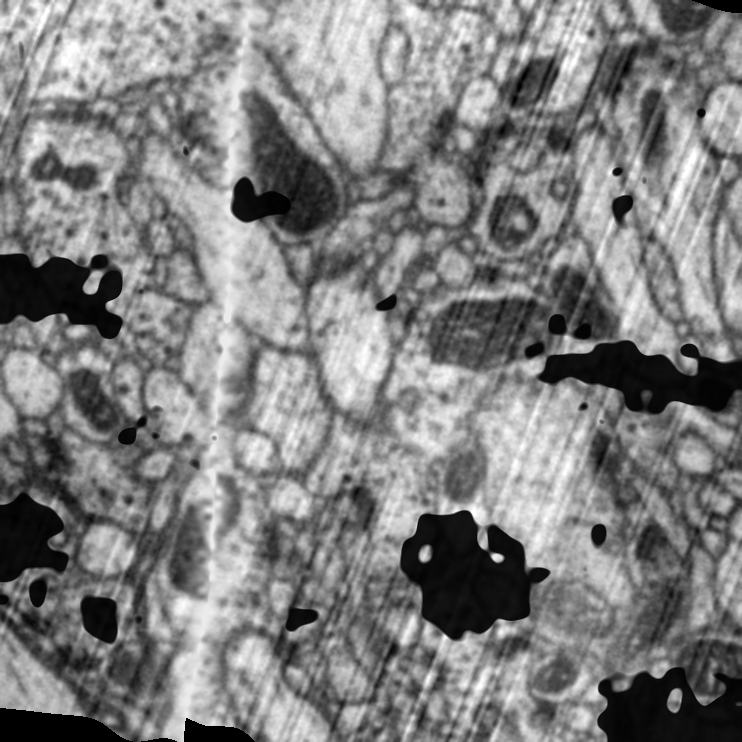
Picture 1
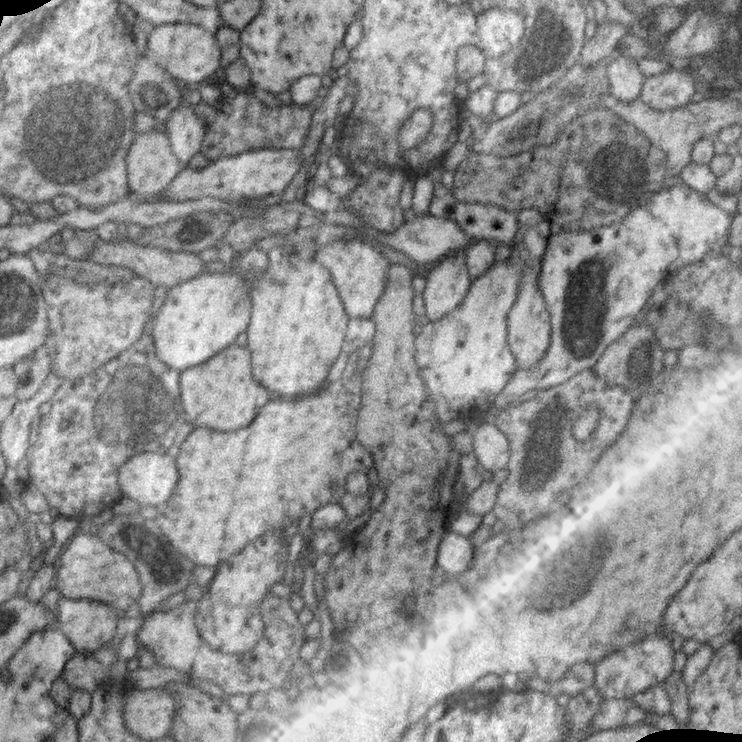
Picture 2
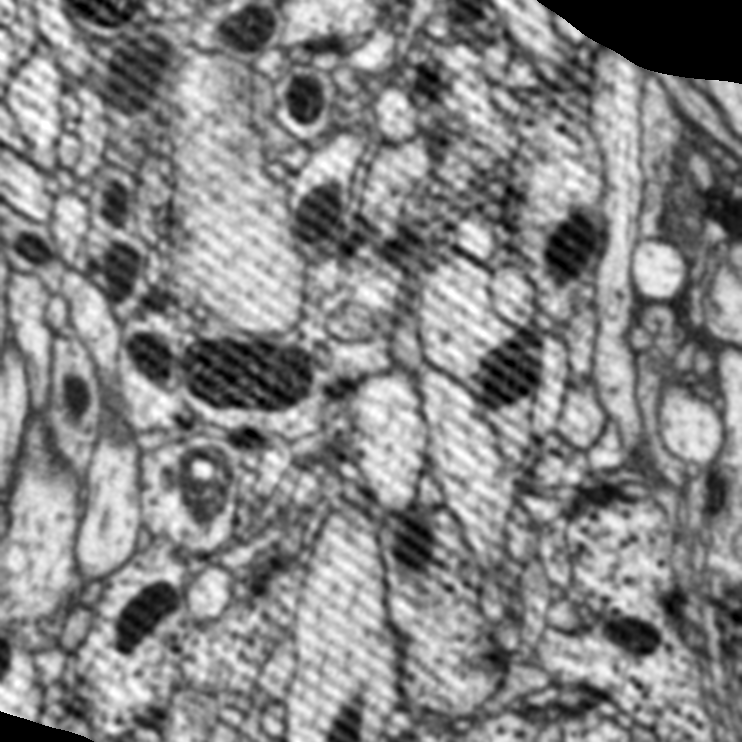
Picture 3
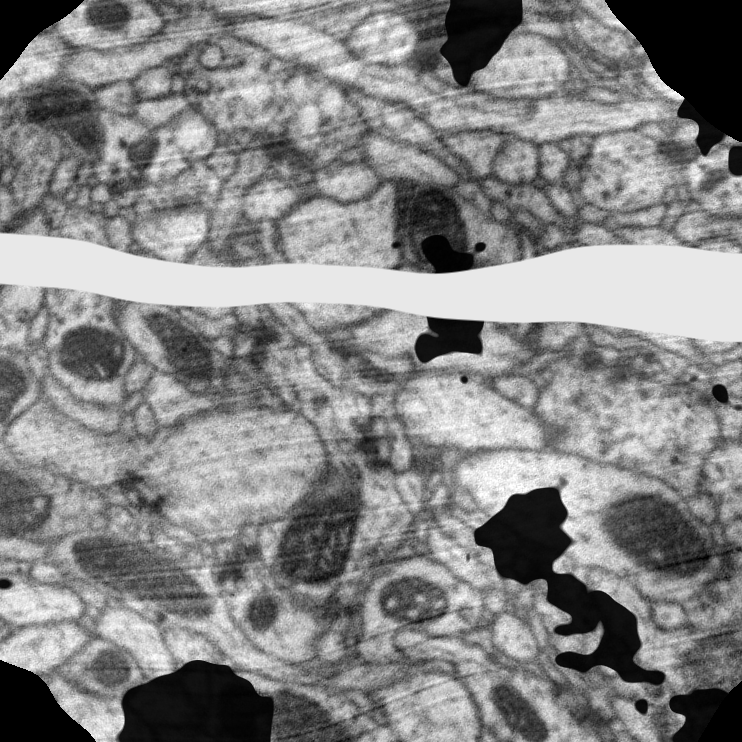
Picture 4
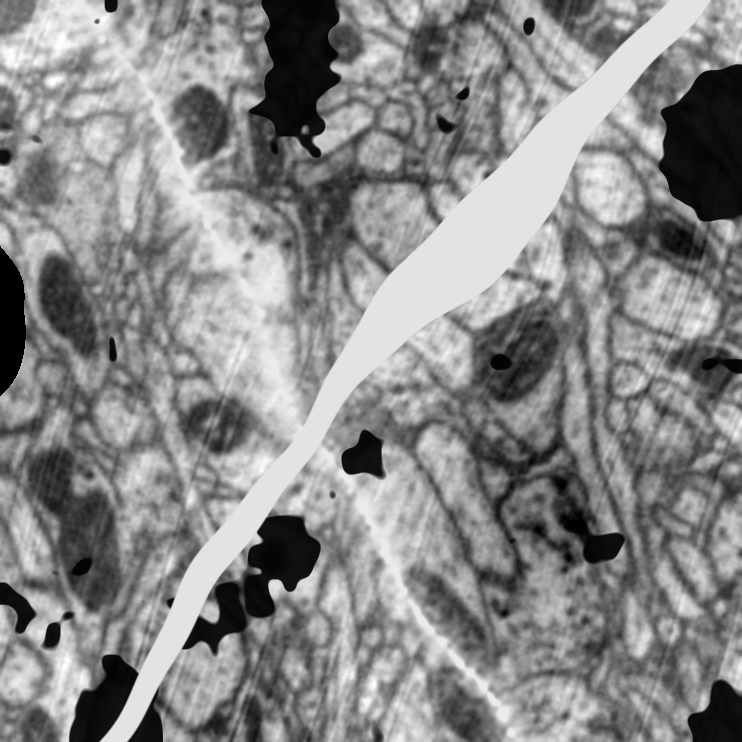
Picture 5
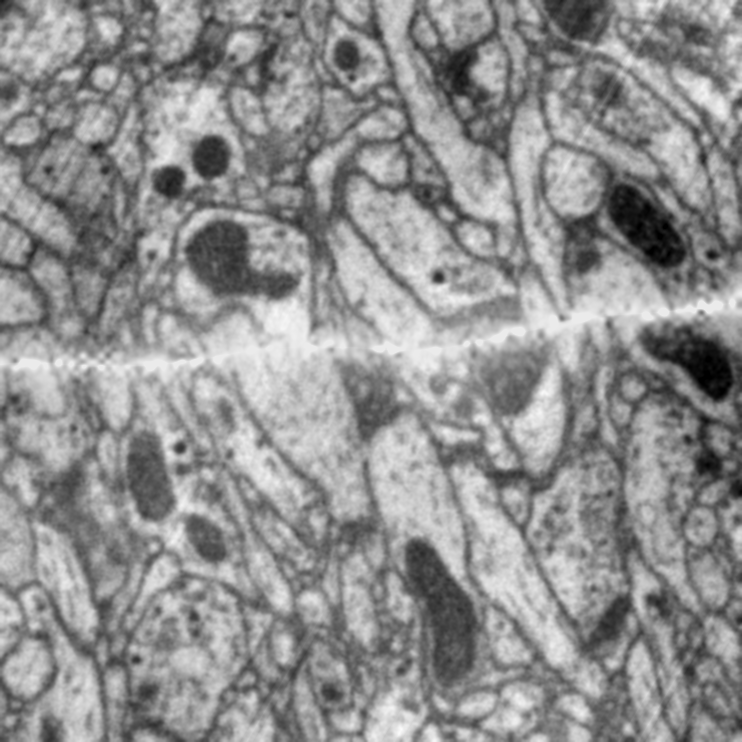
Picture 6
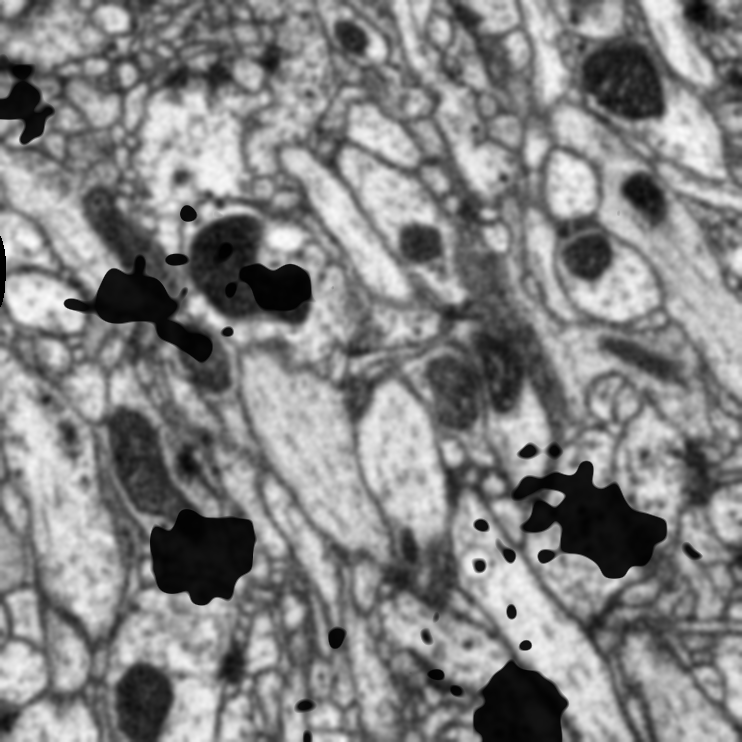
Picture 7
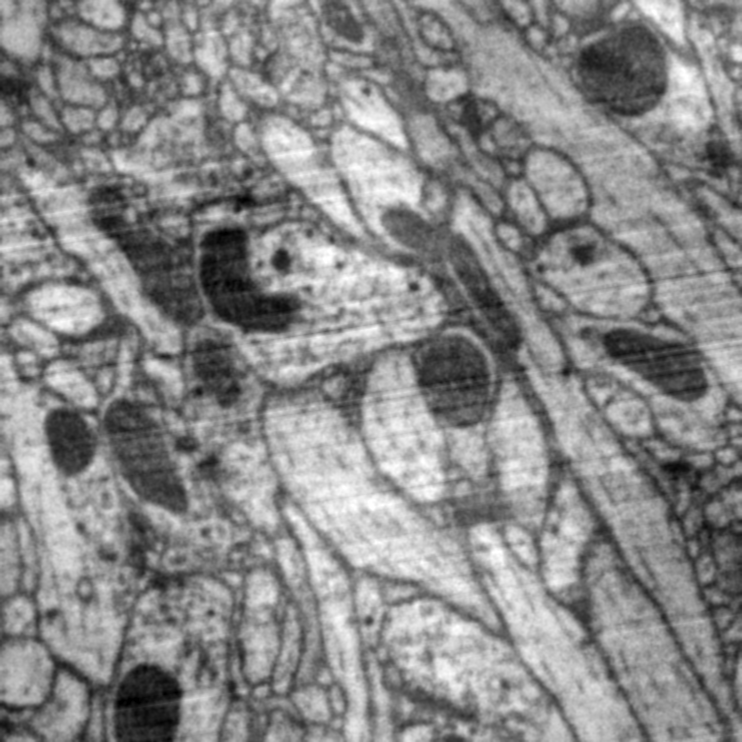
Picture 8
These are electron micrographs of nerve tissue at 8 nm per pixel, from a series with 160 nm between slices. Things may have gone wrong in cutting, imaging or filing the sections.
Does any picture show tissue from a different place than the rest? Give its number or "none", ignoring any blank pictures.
2

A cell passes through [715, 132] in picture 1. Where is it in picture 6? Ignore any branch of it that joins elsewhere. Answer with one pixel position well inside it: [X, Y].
[26, 672]

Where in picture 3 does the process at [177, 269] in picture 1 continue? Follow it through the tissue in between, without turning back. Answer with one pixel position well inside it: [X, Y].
[541, 510]

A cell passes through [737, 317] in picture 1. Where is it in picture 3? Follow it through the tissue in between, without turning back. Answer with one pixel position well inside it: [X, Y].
[7, 401]

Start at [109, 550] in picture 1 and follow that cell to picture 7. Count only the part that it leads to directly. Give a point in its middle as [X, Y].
[570, 183]

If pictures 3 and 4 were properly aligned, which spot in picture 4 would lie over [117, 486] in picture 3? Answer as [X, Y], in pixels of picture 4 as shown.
[381, 688]

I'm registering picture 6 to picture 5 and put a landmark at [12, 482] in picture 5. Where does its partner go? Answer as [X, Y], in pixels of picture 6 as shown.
[33, 482]

